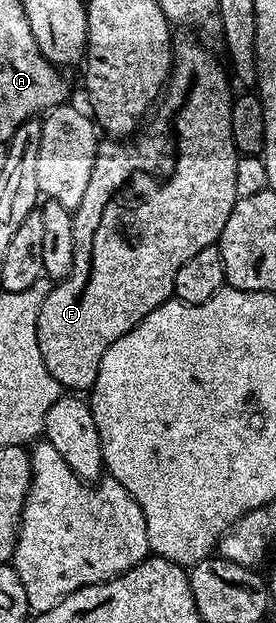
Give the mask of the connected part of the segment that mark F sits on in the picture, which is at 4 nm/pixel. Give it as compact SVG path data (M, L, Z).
M184 39L175 44L172 49L172 57L178 57L178 61L200 61L198 63L198 85L196 89L186 89L186 91L194 91L194 93L184 93L182 99L182 107L176 109L176 113L172 115L172 165L166 173L156 173L154 169L134 169L132 173L128 173L126 179L122 179L120 185L116 185L110 195L104 199L104 205L100 209L100 217L98 223L92 231L92 239L90 239L90 255L88 255L88 271L84 277L84 285L82 287L64 287L60 282L53 286L51 293L42 301L42 309L38 313L38 325L36 332L38 333L38 349L42 349L42 361L46 365L46 369L50 369L50 377L54 377L54 381L60 383L61 388L67 389L72 393L87 392L94 385L94 381L98 377L98 365L102 365L102 357L106 357L106 349L110 349L110 345L114 345L114 341L118 341L118 337L122 337L126 333L130 333L130 329L134 329L141 323L146 316L154 313L154 309L158 309L158 305L162 305L174 295L174 277L178 277L178 269L182 269L182 265L186 265L186 261L190 261L190 257L194 257L194 253L200 252L207 247L215 247L219 244L222 229L226 229L226 221L230 218L230 213L236 204L236 190L234 189L234 165L238 158L238 152L235 147L234 137L231 136L231 105L234 98L234 91L228 88L228 79L230 75L223 66L218 70L206 69L206 61L210 61L213 54L209 48L204 48L202 44L195 43L192 39Z

